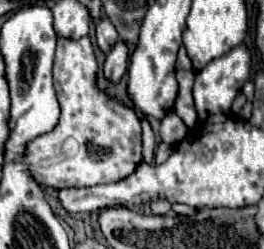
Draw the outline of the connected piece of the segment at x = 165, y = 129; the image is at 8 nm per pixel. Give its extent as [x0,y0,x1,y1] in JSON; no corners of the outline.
[159,113,189,147]

